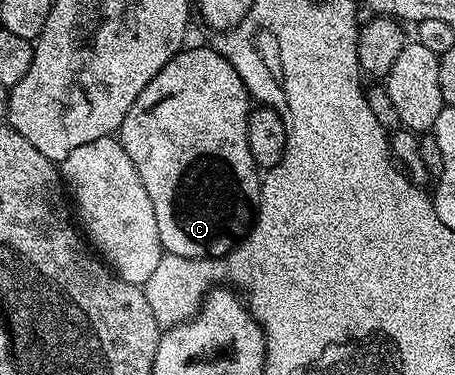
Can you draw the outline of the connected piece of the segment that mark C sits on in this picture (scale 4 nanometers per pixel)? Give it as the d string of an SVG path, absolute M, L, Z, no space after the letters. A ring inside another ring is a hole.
M184 47L182 52L176 54L137 94L137 102L129 106L125 114L125 122L119 127L117 139L123 144L125 154L129 154L129 162L137 166L137 174L141 174L141 186L145 186L145 194L149 194L149 202L153 202L153 218L157 218L157 230L161 238L164 253L180 256L181 258L197 258L205 260L227 255L240 240L246 237L255 223L255 213L259 202L259 186L261 183L261 169L255 165L253 154L249 154L249 140L247 134L247 115L253 107L253 101L247 94L242 78L233 70L233 66L214 47L191 48Z

